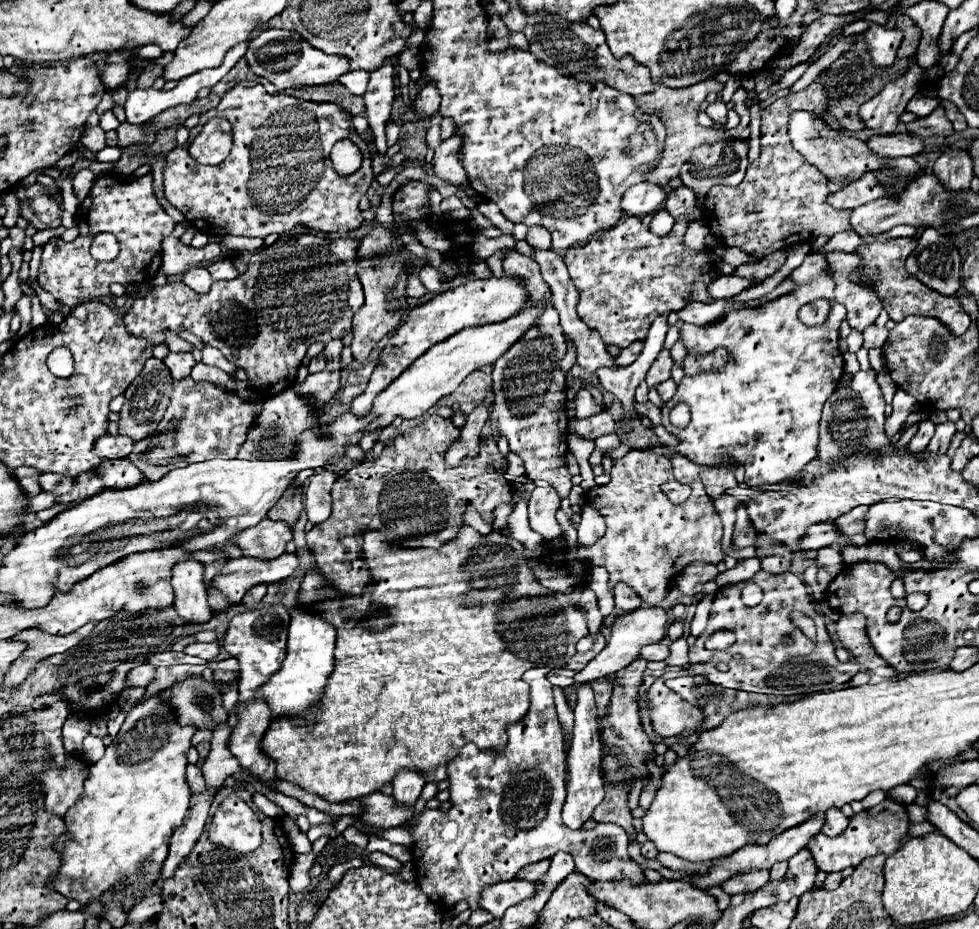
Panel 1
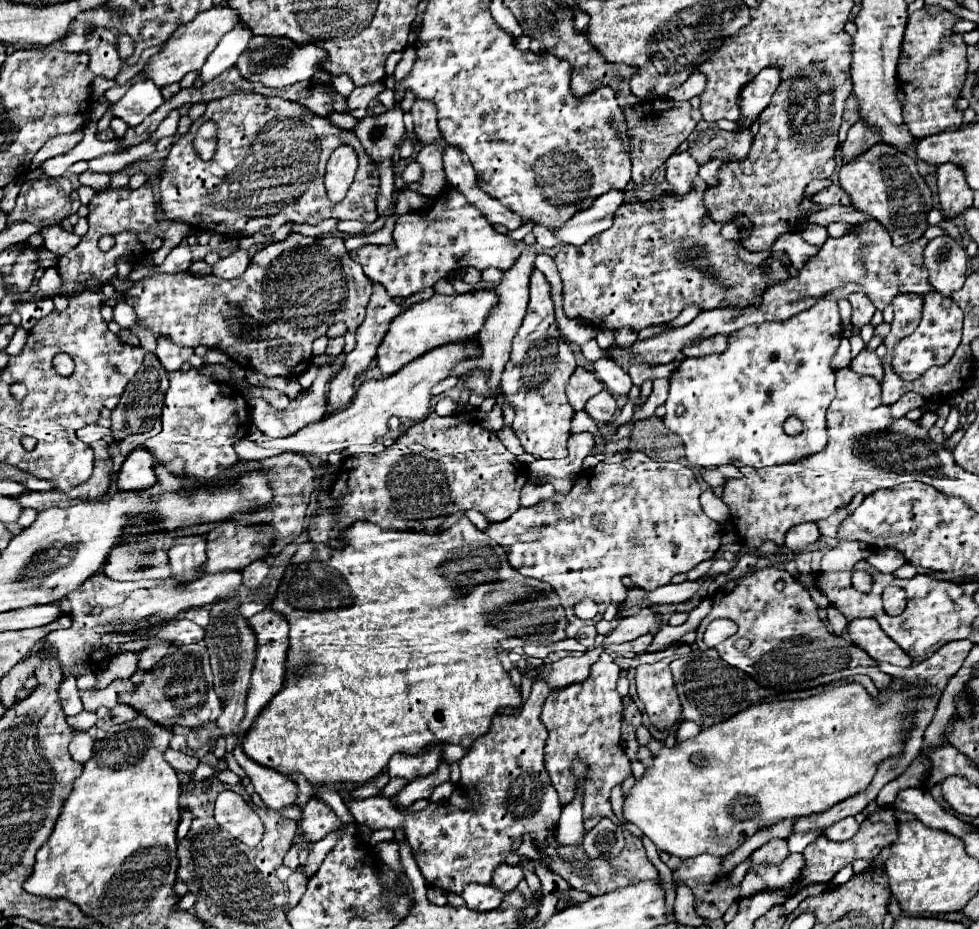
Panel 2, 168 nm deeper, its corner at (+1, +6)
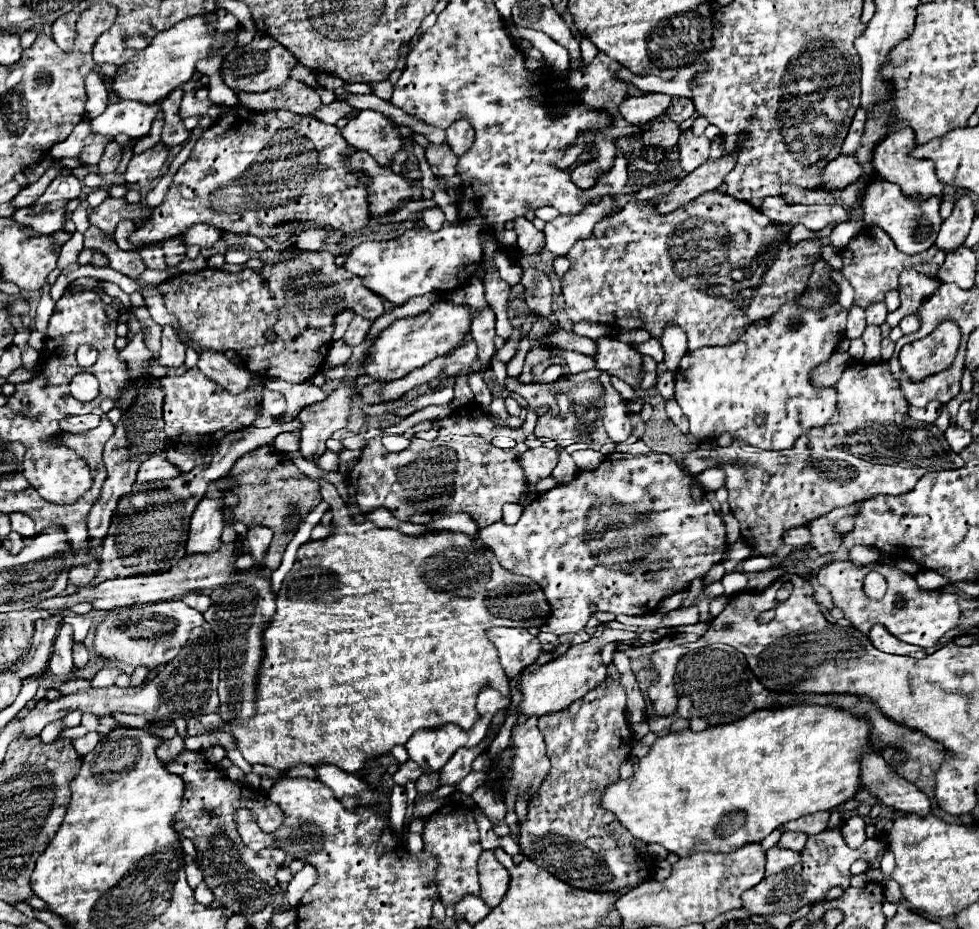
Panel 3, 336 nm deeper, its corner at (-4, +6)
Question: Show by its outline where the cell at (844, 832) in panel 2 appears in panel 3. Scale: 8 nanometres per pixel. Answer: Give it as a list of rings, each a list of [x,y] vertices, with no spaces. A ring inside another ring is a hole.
[[[857,814],[851,816],[841,826],[841,834],[843,834],[845,842],[849,844],[849,848],[859,848],[867,840],[867,836],[865,836],[865,820],[861,816],[857,816]]]

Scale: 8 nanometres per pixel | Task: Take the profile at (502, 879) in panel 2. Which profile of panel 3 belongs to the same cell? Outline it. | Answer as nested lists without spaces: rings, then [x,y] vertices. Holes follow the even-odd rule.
[[[487,850],[479,858],[479,882],[481,882],[481,898],[489,902],[489,908],[497,906],[509,888],[509,872],[495,860],[495,852]]]

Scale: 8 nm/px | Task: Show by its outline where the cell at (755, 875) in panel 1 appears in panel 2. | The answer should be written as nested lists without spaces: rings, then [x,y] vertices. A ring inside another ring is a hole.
[[[772,838],[770,842],[766,842],[764,846],[760,846],[758,850],[754,850],[750,854],[750,870],[756,866],[770,866],[770,864],[780,864],[784,858],[788,856],[788,848],[786,848],[786,840],[780,838]]]

